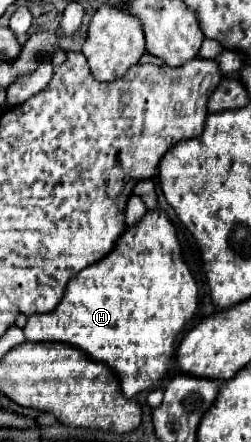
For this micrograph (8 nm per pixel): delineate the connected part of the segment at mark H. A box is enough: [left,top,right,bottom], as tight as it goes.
[23,209,199,397]

